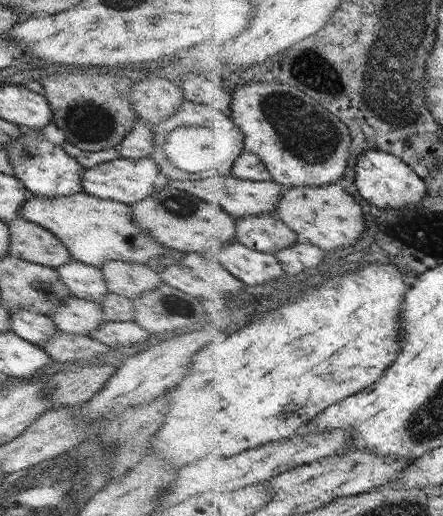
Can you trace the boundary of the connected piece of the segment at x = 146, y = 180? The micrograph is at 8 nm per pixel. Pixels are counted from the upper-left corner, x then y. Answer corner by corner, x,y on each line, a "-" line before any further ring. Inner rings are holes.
120,156
116,160
104,160
92,168
86,168
82,179
83,190
92,196
116,200
130,205
148,198
151,194
166,188
169,178
150,156
133,160

